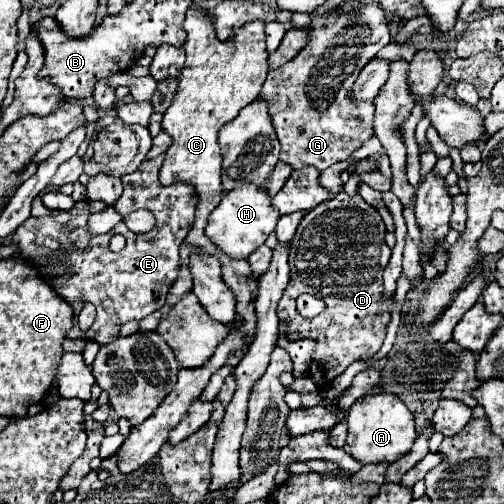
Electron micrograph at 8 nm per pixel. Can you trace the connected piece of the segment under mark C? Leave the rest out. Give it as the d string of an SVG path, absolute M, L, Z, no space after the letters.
M190 6L184 20L184 30L188 32L184 50L186 62L180 74L180 88L172 106L166 110L162 128L174 138L174 144L166 152L166 160L160 168L160 184L168 186L172 182L188 182L198 192L198 208L192 230L186 242L200 246L204 252L214 254L216 246L204 234L210 212L222 200L222 156L218 146L218 130L234 120L238 112L254 102L264 84L268 72L268 50L264 22L254 20L244 24L238 34L230 40L220 42L212 20L206 16L204 8Z

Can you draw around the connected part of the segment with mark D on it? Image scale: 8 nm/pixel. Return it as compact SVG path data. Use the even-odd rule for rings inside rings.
M336 194L330 202L318 204L312 212L304 216L300 222L296 236L290 246L290 282L278 304L278 316L288 324L288 340L312 338L316 340L316 348L312 354L312 362L338 362L338 366L310 366L308 376L314 380L318 388L328 388L336 376L340 376L352 362L372 358L386 336L386 326L390 322L394 302L384 298L382 288L382 272L390 260L390 248L384 242L386 228L376 208L366 204L360 194L350 198L348 194ZM300 294L312 294L326 302L326 310L316 318L302 318L296 312L296 298Z

